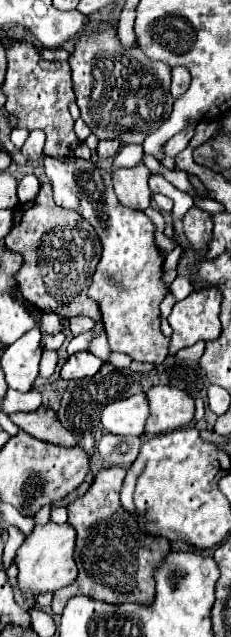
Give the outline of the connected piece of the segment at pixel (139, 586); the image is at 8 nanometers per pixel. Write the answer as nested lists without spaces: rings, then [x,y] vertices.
[[[108,467],[98,471],[90,489],[66,505],[68,523],[76,529],[76,549],[74,559],[78,565],[78,579],[54,593],[52,613],[60,615],[66,601],[74,595],[92,597],[106,603],[142,603],[150,605],[154,601],[154,571],[160,561],[170,551],[170,543],[164,537],[146,537],[118,499],[126,469]]]

